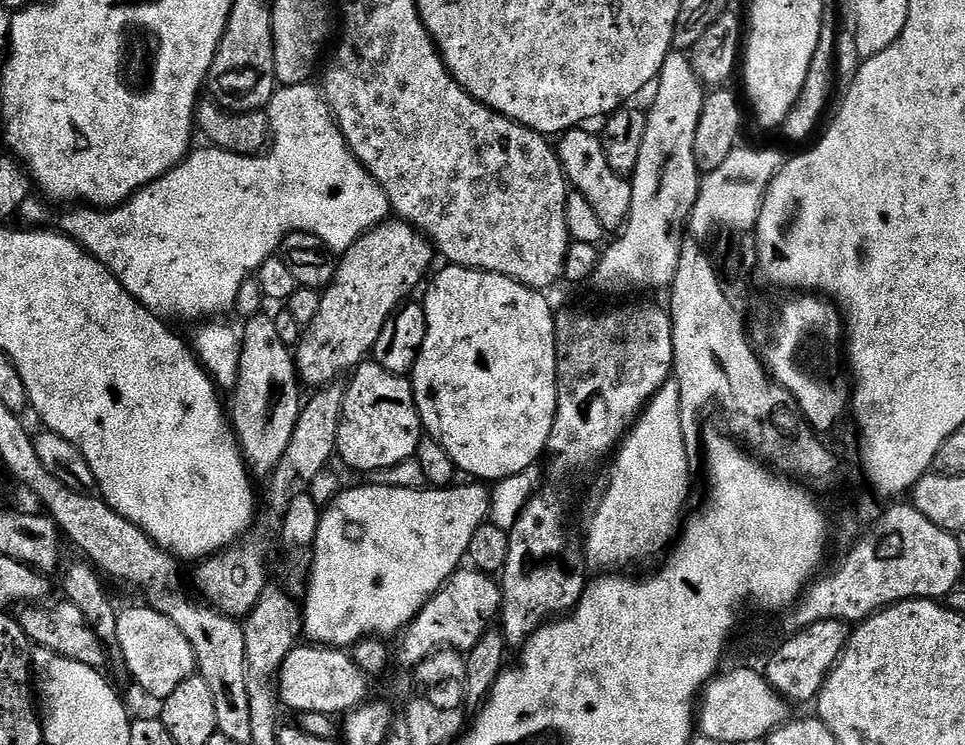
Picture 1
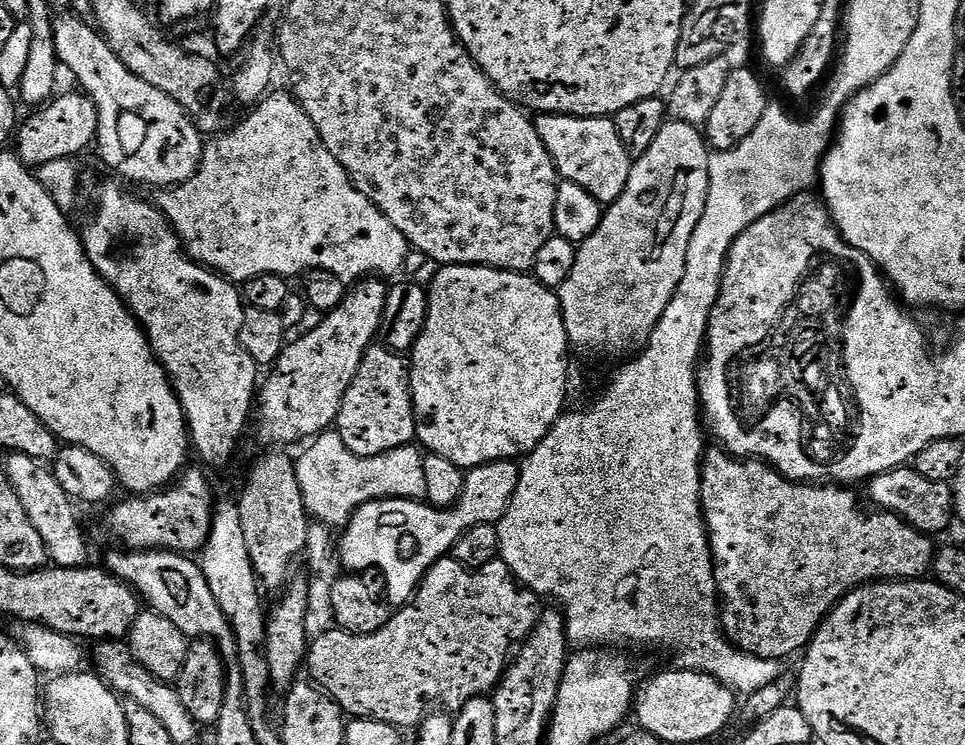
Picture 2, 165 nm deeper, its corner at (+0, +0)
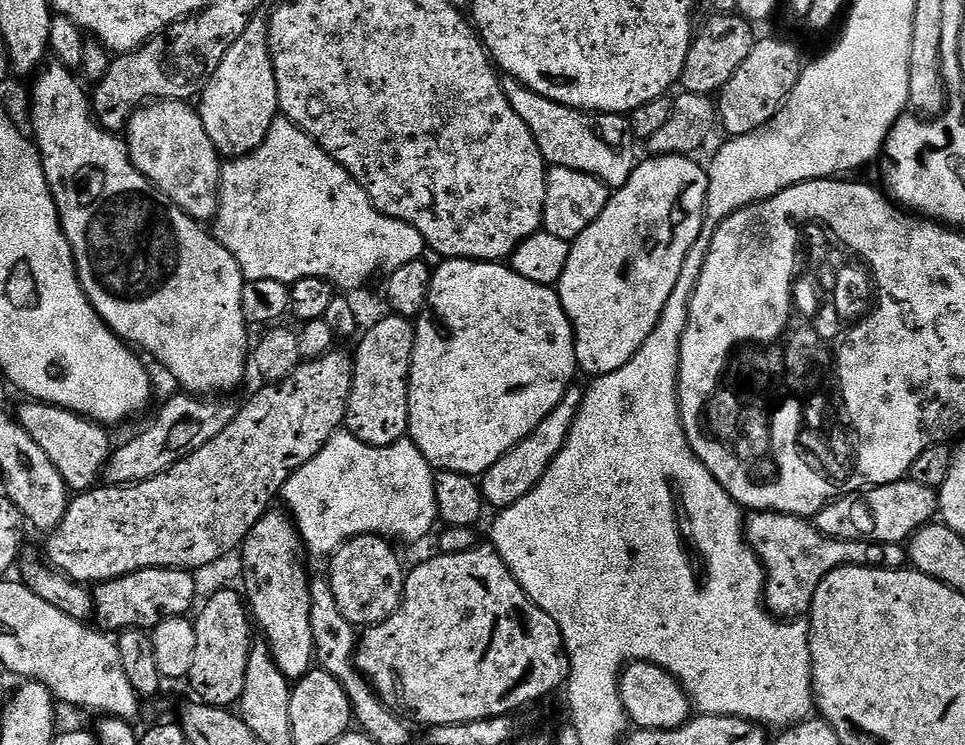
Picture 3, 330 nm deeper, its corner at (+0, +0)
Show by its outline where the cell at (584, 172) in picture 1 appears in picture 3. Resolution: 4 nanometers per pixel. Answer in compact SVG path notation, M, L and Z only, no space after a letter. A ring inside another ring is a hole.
M504 76L502 83L514 114L530 126L538 150L551 167L590 174L612 190L618 190L628 181L638 163L638 141L632 134L631 123L623 115L593 114L579 108L567 108L542 94L534 94L534 90L518 83L512 76Z

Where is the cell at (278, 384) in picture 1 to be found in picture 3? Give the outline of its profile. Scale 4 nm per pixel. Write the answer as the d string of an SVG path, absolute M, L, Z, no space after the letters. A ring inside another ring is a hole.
M276 511L265 512L250 534L246 534L238 549L238 557L244 563L243 591L251 619L258 632L264 635L261 636L263 643L267 644L278 670L287 680L295 682L312 671L316 655L310 622L310 576L304 573L304 560L300 557L302 541L292 517L287 511Z

